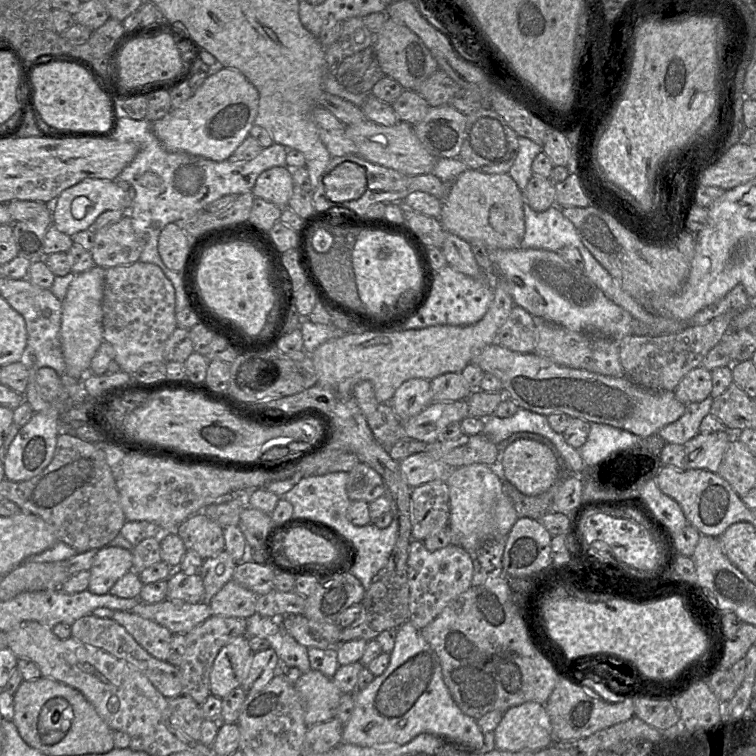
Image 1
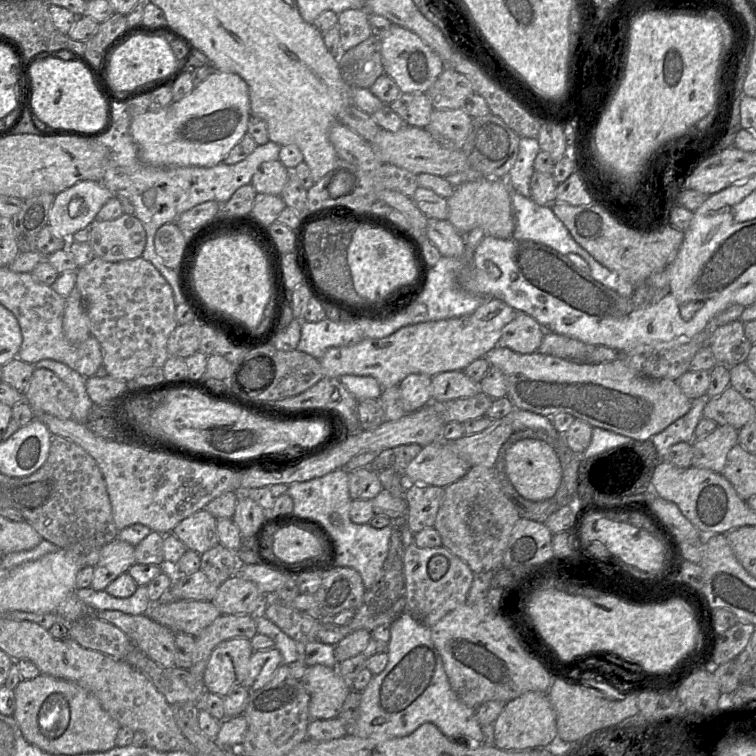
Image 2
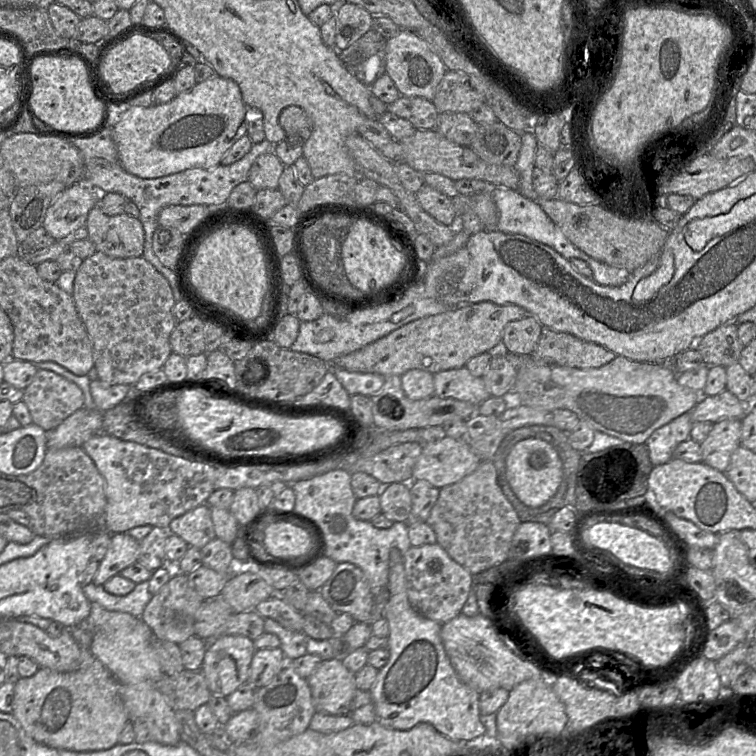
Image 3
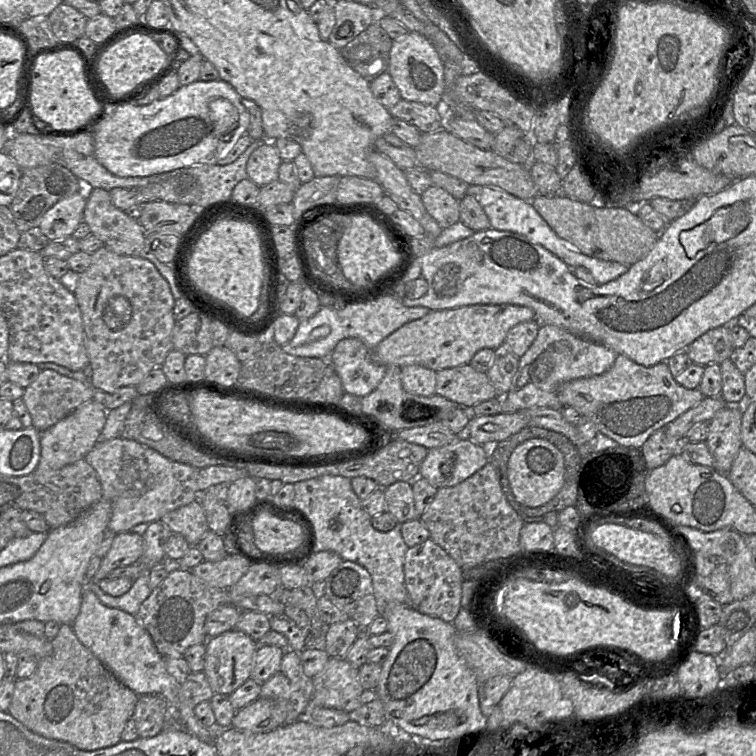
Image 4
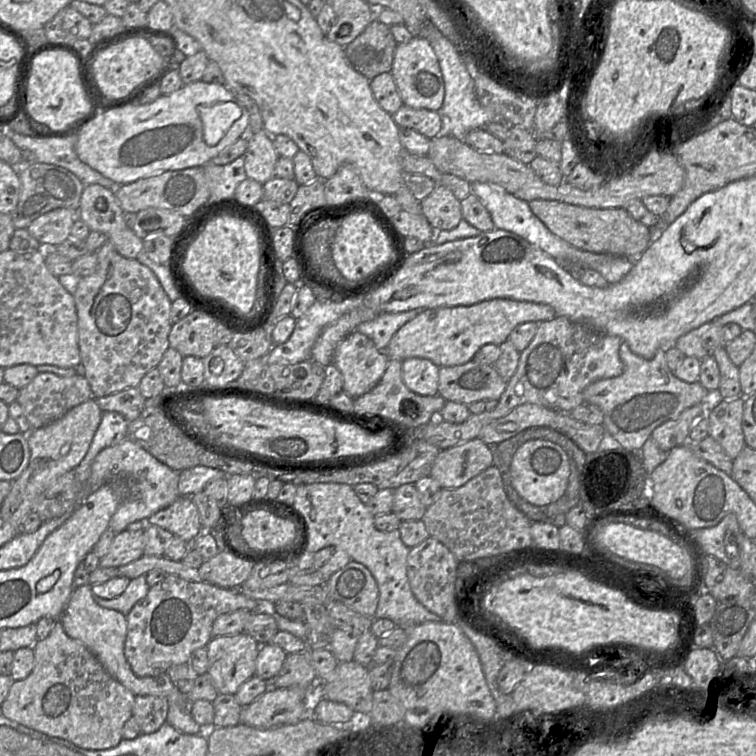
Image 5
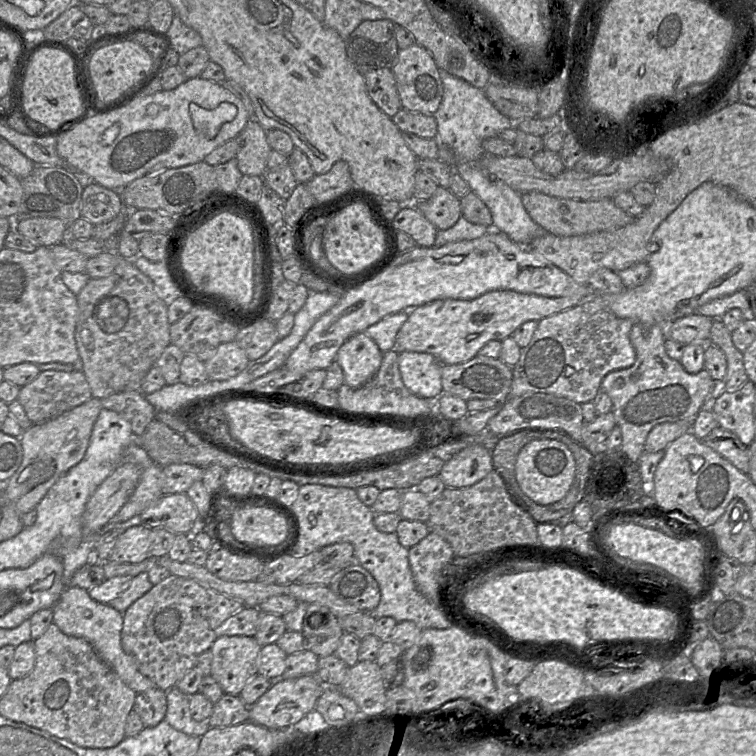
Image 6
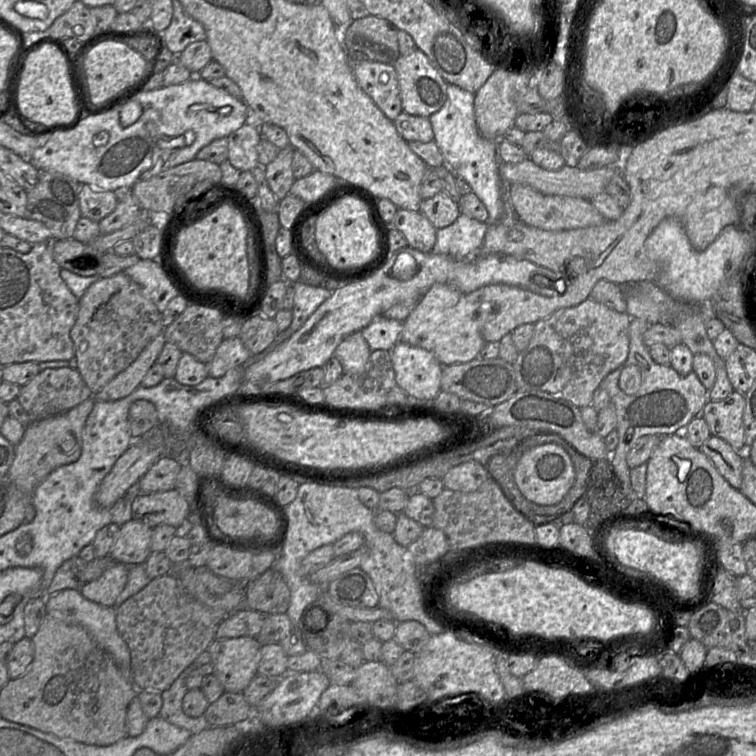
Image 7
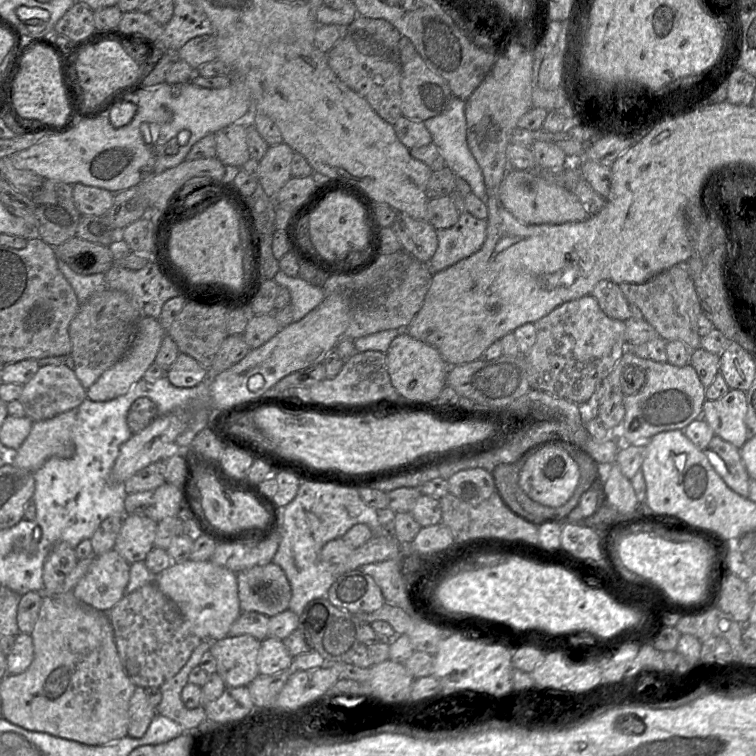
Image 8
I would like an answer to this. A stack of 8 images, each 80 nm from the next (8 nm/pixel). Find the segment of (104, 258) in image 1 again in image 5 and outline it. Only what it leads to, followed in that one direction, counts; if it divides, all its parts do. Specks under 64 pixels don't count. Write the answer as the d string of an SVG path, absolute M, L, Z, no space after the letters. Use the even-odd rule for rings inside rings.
M99 184L86 185L78 210L78 218L84 221L91 231L100 231L107 236L117 252L125 258L136 259L143 250L143 239L136 236L125 220L125 211L121 208L113 191Z

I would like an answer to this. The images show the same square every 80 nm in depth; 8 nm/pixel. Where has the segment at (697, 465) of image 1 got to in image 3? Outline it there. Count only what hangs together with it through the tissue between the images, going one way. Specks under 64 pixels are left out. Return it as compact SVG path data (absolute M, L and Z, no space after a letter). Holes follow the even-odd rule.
M727 419L713 424L713 428L700 443L703 463L725 472L732 453L741 445L741 425L738 419Z

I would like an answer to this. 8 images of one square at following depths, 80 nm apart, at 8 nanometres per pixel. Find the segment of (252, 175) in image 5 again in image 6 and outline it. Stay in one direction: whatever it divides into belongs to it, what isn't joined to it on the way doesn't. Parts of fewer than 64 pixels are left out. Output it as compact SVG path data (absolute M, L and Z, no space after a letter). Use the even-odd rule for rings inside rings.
M251 118L234 139L239 144L235 158L240 172L243 175L263 177L272 150L266 139L266 130L255 118Z

